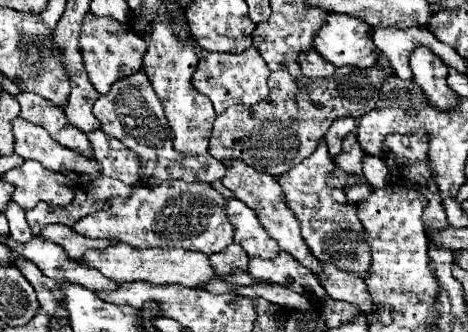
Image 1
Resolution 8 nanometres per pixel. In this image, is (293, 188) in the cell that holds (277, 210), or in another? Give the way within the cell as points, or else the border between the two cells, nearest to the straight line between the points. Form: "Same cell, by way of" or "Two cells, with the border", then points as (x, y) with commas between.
Two cells, with the border (275, 178), (283, 190), (287, 207), (289, 207), (299, 222), (301, 235), (305, 243), (319, 261)

